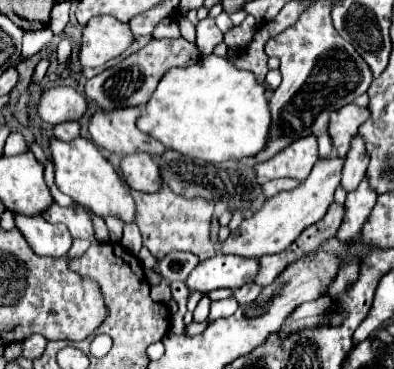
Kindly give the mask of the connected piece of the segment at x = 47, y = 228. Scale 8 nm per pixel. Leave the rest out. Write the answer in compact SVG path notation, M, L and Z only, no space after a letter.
M16 217L16 227L36 255L66 257L72 247L72 235L66 225L52 225L42 217Z

